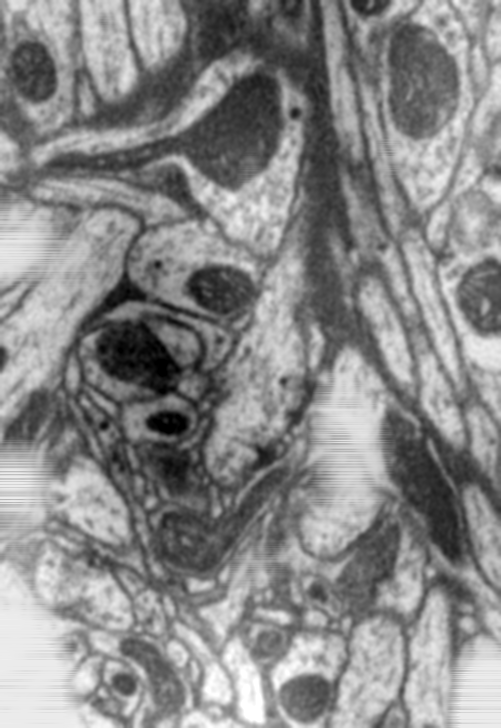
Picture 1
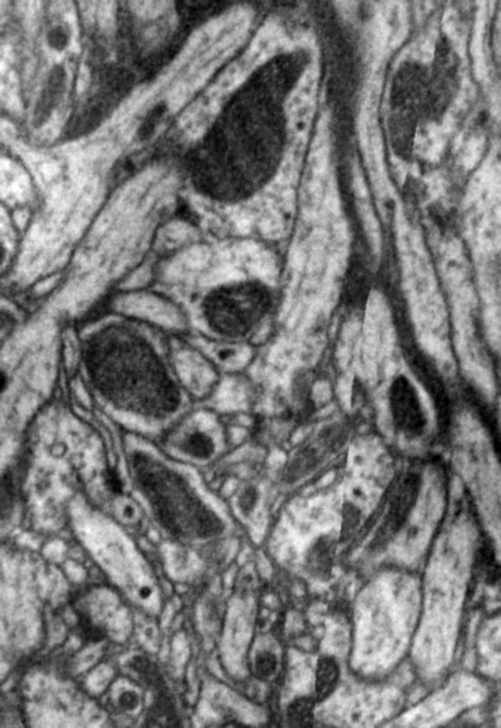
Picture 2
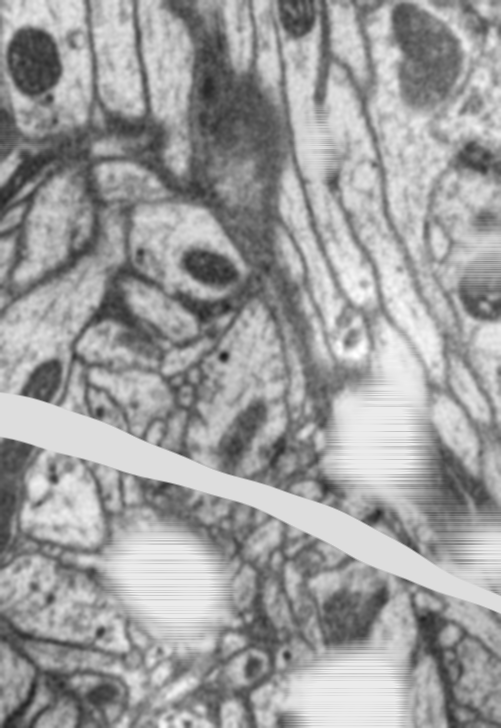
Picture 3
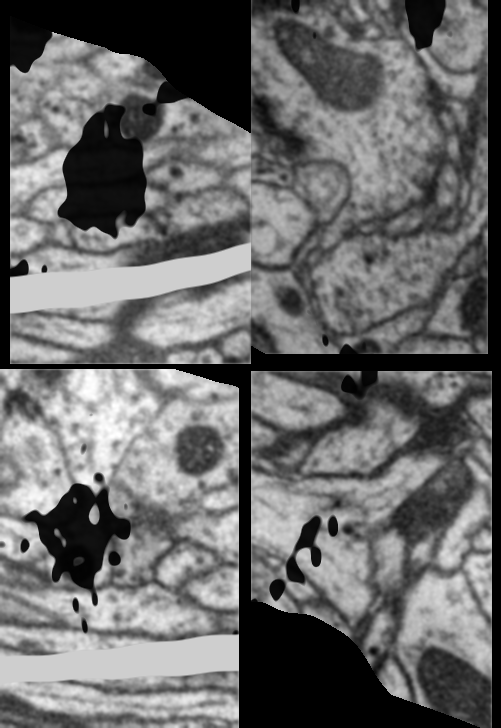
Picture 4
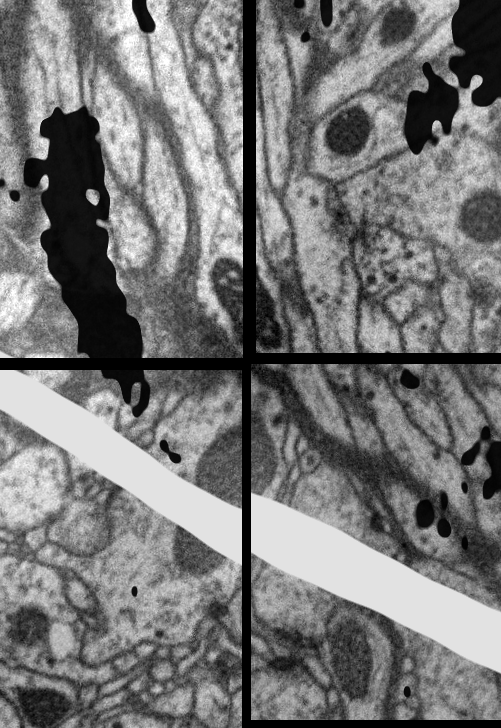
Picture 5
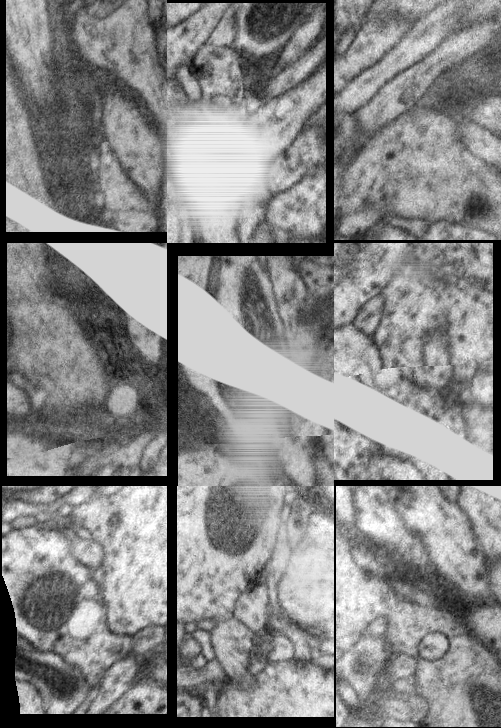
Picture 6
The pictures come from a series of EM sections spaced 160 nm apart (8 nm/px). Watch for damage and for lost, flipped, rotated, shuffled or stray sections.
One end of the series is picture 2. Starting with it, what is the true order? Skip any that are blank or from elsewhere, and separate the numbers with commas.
2, 1, 3, 4, 5, 6

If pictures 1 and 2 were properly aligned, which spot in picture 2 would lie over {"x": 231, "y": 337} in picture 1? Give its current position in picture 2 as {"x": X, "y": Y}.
{"x": 227, "y": 356}

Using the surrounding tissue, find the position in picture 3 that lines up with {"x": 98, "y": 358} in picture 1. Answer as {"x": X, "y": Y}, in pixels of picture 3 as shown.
{"x": 104, "y": 339}

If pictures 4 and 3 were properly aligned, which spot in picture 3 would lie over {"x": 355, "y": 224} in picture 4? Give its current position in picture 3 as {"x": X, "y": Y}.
{"x": 90, "y": 568}

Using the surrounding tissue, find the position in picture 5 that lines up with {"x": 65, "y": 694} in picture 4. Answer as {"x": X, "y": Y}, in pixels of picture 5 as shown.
{"x": 228, "y": 167}

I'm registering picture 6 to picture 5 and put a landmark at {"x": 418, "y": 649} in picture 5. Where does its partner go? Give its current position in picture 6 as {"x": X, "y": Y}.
{"x": 434, "y": 650}

